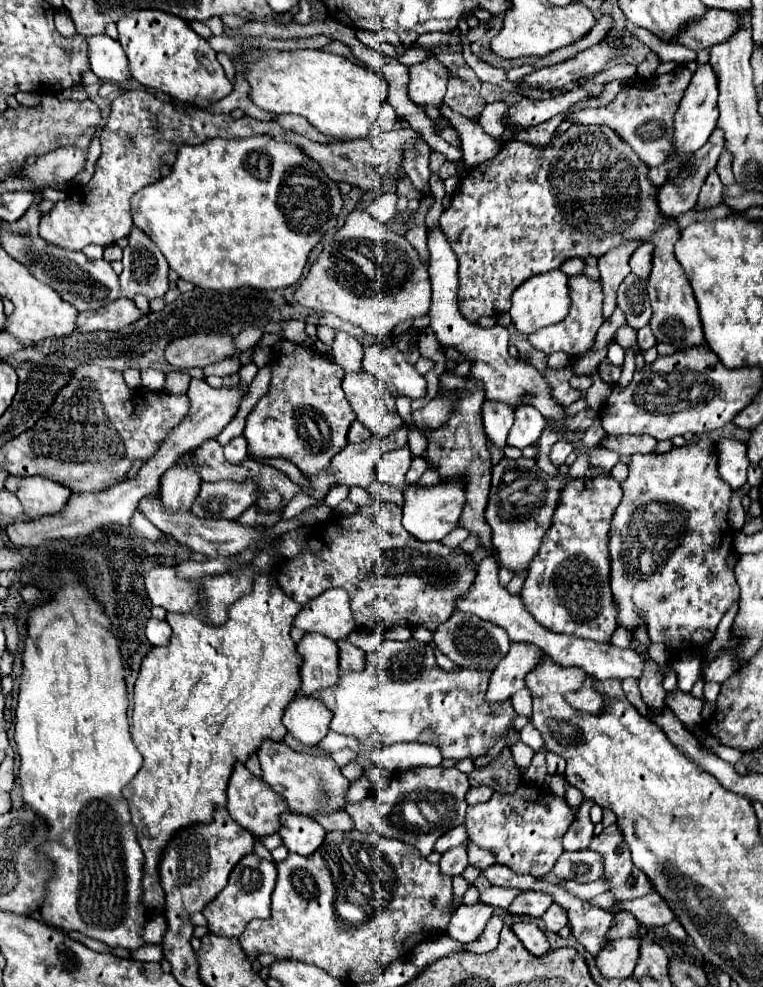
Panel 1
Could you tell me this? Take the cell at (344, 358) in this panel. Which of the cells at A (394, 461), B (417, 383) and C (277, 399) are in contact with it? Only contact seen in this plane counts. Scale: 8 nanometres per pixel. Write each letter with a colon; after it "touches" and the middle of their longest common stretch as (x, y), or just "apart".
A: apart
B: touches (362, 357)
C: touches (338, 366)

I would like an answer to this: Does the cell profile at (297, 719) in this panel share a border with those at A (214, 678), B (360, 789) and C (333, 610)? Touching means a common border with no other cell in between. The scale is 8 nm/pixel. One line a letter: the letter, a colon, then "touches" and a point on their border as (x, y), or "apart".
A: touches (284, 709)
B: apart
C: apart

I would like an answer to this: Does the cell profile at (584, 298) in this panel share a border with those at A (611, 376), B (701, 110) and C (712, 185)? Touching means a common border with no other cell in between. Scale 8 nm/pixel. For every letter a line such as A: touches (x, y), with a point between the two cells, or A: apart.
A: apart
B: apart
C: apart

